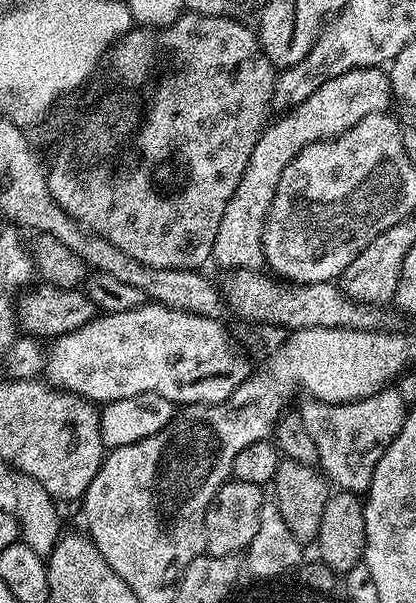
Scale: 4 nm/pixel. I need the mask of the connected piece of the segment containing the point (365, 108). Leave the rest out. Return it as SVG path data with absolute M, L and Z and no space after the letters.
M381 67L357 68L348 70L348 74L340 74L340 78L324 82L324 86L316 90L316 94L311 94L295 108L279 115L282 117L275 124L273 121L256 142L252 158L240 178L240 186L236 186L236 194L232 194L224 210L224 218L221 219L214 243L213 263L218 263L227 270L261 265L264 260L262 226L270 214L272 198L278 189L280 178L291 160L300 154L302 148L347 132L352 126L356 126L356 122L360 122L360 118L386 112L389 104L392 104L389 75Z

